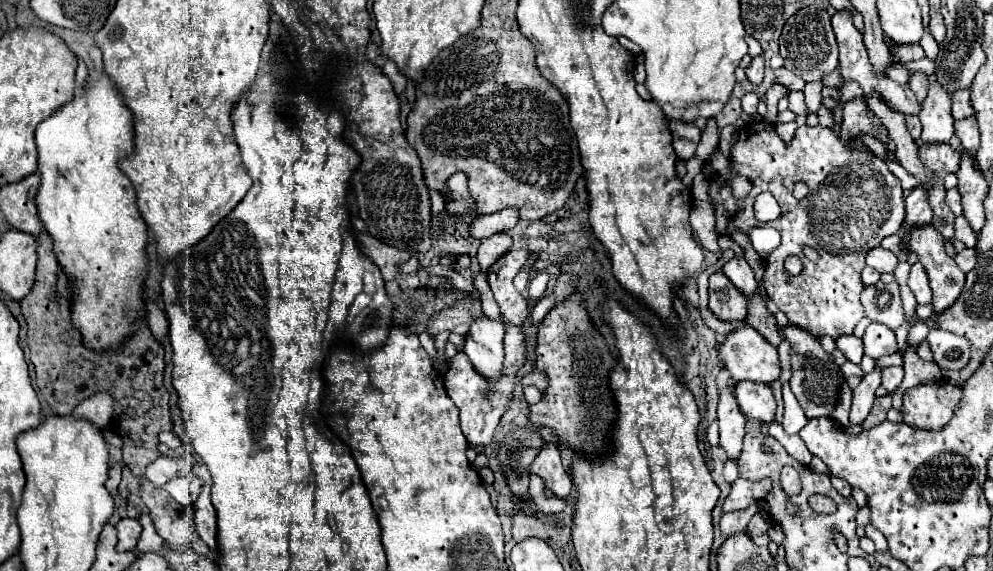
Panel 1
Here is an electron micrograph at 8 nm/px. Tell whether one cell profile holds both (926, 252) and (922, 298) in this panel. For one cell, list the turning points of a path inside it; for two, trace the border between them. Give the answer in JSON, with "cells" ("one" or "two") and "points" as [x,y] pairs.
{"cells":"two","points":[[918,262],[922,264],[922,267],[925,269],[927,278],[929,279],[929,284],[932,290],[932,304]]}

